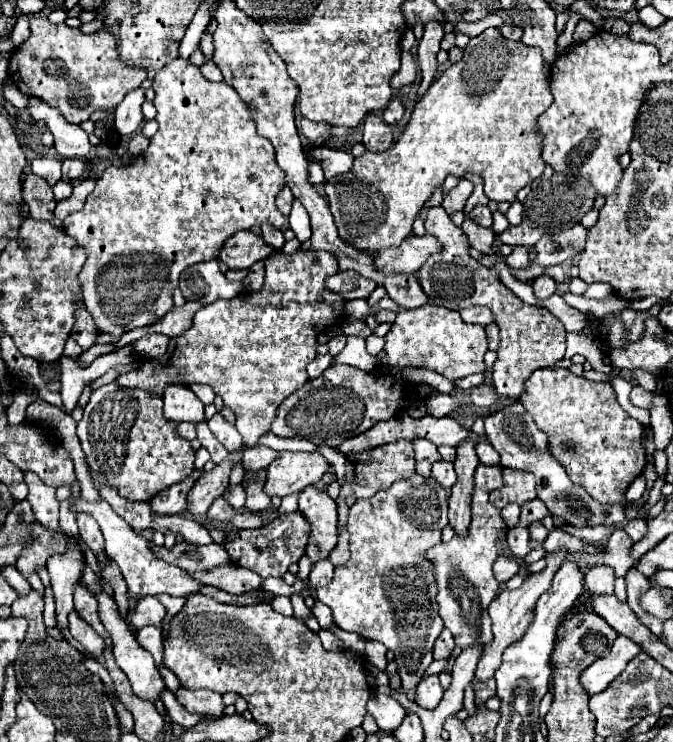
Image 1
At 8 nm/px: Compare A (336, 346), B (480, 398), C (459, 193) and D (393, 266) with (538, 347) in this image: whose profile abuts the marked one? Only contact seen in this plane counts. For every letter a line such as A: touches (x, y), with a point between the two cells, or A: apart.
A: apart
B: touches (494, 389)
C: touches (445, 210)
D: touches (434, 252)

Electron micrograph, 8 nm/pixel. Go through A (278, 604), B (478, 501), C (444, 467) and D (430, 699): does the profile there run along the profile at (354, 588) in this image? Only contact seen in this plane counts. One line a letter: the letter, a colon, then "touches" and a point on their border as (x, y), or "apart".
A: apart
B: touches (436, 582)
C: touches (438, 482)
D: touches (415, 689)

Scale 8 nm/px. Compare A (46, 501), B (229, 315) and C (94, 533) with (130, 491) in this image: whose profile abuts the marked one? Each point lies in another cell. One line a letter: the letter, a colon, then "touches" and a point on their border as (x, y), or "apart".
A: apart
B: touches (137, 388)
C: apart

